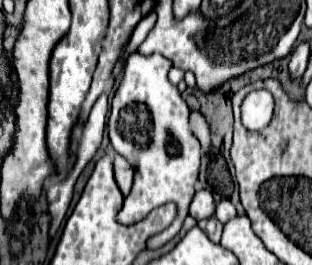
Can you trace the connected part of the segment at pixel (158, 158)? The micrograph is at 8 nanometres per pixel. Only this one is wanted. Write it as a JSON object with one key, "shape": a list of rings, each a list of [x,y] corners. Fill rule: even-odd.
{"shape":[[[133,53],[123,71],[123,79],[111,101],[109,113],[109,139],[119,155],[123,155],[129,165],[133,165],[135,177],[131,193],[123,199],[123,207],[117,213],[121,225],[133,225],[149,215],[155,207],[161,207],[169,201],[177,205],[177,217],[169,229],[149,237],[147,247],[157,249],[165,245],[179,229],[183,219],[189,215],[189,203],[195,193],[195,181],[199,175],[201,163],[201,143],[193,137],[189,129],[189,107],[179,95],[177,87],[169,83],[167,73],[173,67],[163,55],[139,55]]]}

